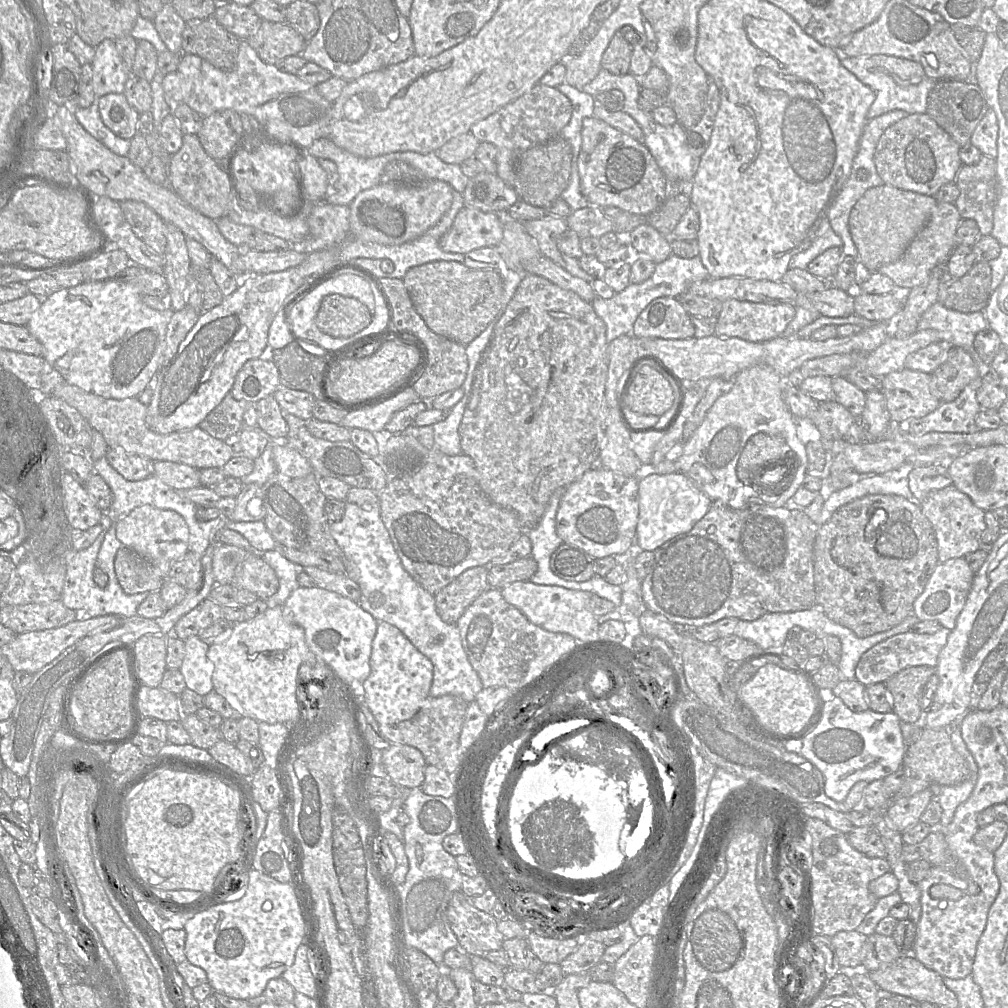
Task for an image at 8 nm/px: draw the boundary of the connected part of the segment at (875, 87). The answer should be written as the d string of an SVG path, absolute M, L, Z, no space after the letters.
M841 54L841 65L876 94L867 112L867 120L892 110L904 110L908 114L926 113L928 95L937 80L928 77L919 62L891 55L849 57Z

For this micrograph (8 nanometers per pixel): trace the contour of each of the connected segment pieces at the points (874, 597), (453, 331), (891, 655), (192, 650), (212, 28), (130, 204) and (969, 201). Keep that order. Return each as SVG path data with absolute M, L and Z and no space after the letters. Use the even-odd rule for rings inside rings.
M895 494L865 495L841 506L833 513L831 518L825 524L818 527L814 542L814 583L817 607L821 609L833 622L851 629L858 637L866 637L879 632L884 632L900 624L909 615L913 614L914 601L924 590L938 563L938 543L934 528L923 513L917 501ZM879 509L884 509L886 511L886 520L878 527L877 533L873 538L866 539L865 528L870 519L878 512Z
M438 260L412 267L403 282L415 310L429 329L464 346L495 318L504 294L501 269L471 269L456 261Z
M945 627L930 634L910 630L877 643L861 656L855 669L855 679L867 687L876 683L885 683L890 677L907 667L936 667L938 656L947 642L950 631Z
M191 636L185 641L185 656L180 667L186 688L201 696L213 690L213 663L207 657L209 646L198 636Z
M214 16L186 22L182 33L182 53L197 55L215 68L236 68L241 39L224 28Z
M124 200L120 207L135 234L154 252L164 255L167 245L167 224L164 220L141 201Z
M983 155L976 164L962 164L954 182L960 190L955 205L962 219L975 220L981 235L990 235L997 199L995 158Z

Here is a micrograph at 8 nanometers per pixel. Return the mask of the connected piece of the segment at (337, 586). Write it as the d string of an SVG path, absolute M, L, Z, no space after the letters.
M315 566L300 567L300 571L306 572L315 581L317 587L338 593L360 604L360 587L345 573L330 573Z

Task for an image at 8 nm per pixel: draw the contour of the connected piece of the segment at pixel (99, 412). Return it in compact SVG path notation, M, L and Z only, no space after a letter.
M69 384L57 385L53 389L52 396L64 400L78 410L91 427L103 435L109 448L121 447L128 453L152 461L182 463L198 470L222 468L233 457L231 449L223 440L212 437L200 427L169 434L153 431L146 423L147 406L136 397L109 399Z

